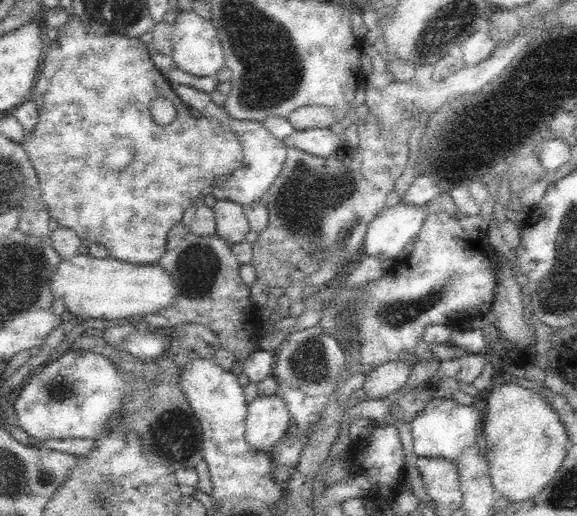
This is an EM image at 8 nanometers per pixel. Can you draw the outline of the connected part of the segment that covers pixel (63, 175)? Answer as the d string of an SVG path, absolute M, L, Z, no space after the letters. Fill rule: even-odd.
M69 16L69 20L61 26L61 30L57 30L53 34L53 44L47 50L45 64L41 64L41 70L39 70L39 76L37 76L37 82L33 86L33 92L31 92L29 100L33 100L39 108L39 122L31 132L25 132L25 138L21 142L21 146L25 148L27 158L29 158L31 166L35 168L39 188L41 188L41 200L45 202L47 210L51 210L49 212L51 218L55 218L63 228L73 228L73 232L77 232L79 238L89 240L91 244L101 244L105 250L109 250L109 258L115 258L117 262L137 264L137 266L139 264L157 264L157 260L167 252L171 230L179 222L183 222L183 216L185 216L187 208L193 206L201 194L211 192L211 188L219 180L229 178L243 164L243 150L241 150L239 136L231 130L229 124L219 124L219 122L209 120L209 118L193 118L191 112L189 112L191 108L175 94L175 88L171 86L167 76L161 70L155 68L155 62L149 56L147 44L143 44L139 38L131 38L131 36L121 34L121 32L117 32L117 34L95 34L77 16ZM155 96L169 98L177 106L177 118L167 126L157 124L151 116L149 102Z

